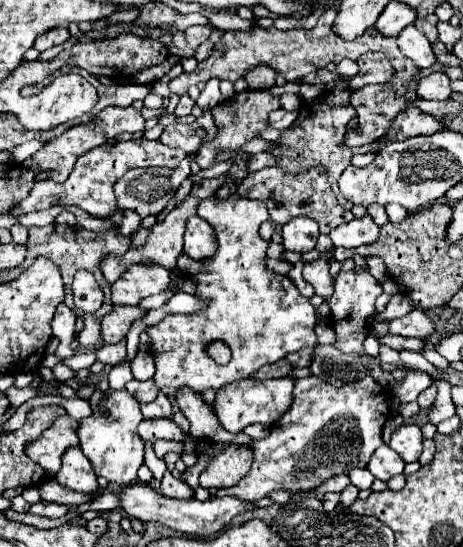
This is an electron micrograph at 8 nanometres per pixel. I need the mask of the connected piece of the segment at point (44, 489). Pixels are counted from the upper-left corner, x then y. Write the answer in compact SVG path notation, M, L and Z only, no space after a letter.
M48 480L42 486L38 486L42 500L48 502L56 502L56 504L68 504L68 506L80 506L84 502L90 502L92 496L90 494L80 494L74 490L66 490L64 486L60 486L56 480Z

